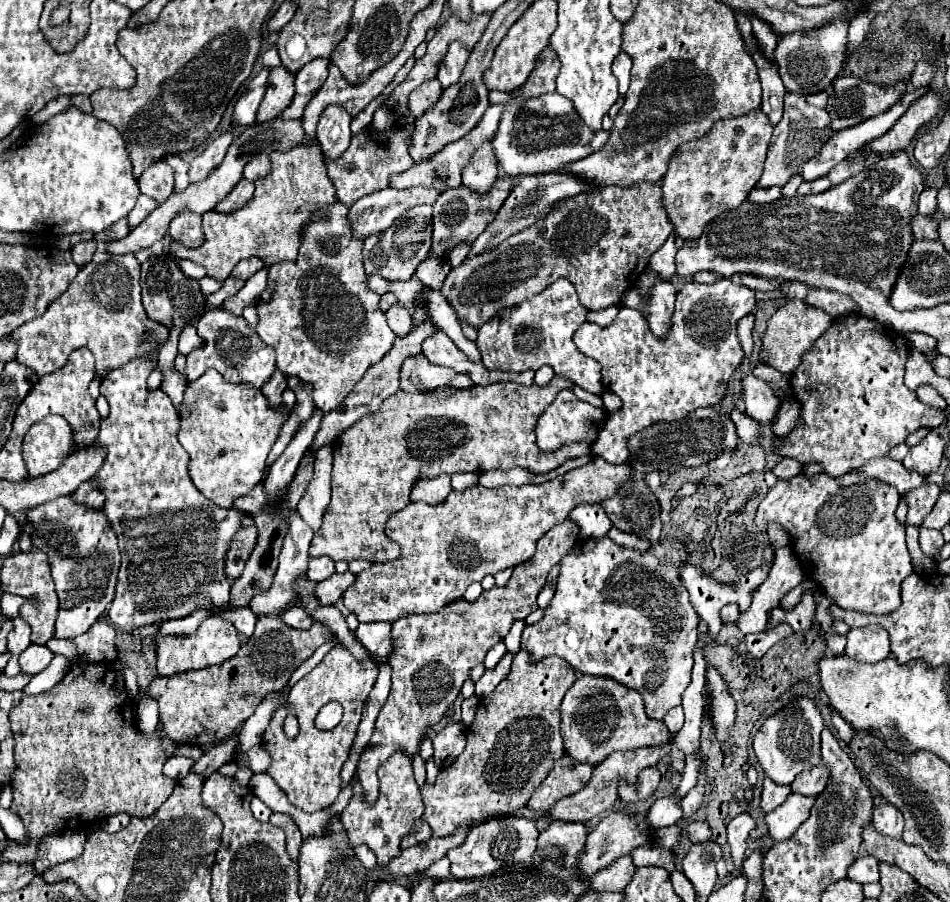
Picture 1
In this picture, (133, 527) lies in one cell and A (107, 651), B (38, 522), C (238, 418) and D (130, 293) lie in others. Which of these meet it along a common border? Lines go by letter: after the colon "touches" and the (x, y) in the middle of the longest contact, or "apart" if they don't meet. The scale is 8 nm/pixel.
A: touches (109, 622)
B: touches (119, 558)
C: touches (187, 468)
D: touches (131, 360)

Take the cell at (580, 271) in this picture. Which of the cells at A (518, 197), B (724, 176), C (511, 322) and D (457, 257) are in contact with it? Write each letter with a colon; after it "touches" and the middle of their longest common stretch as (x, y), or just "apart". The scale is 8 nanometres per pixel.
A: touches (530, 225)
B: touches (663, 207)
C: touches (538, 294)
D: touches (460, 264)

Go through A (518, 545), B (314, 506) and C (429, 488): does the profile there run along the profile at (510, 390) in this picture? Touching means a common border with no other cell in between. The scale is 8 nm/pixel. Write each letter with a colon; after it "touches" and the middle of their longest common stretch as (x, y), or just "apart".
A: touches (390, 538)
B: touches (330, 486)
C: touches (426, 478)

